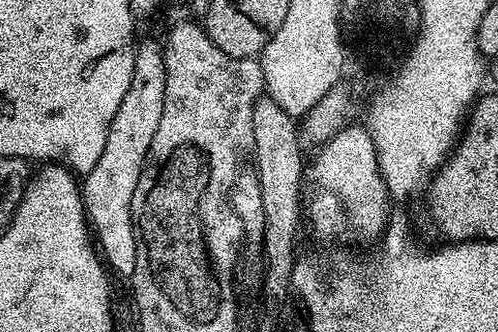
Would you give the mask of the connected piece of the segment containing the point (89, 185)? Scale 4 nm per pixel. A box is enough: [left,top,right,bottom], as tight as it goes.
[80,39,165,277]

